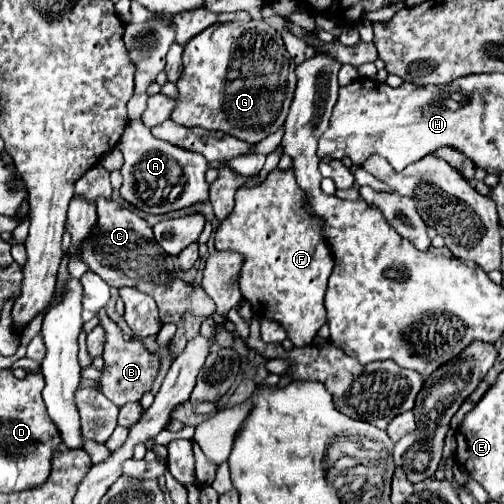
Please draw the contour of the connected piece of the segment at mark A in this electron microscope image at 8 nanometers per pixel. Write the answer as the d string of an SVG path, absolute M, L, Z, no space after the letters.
M137 122L127 126L117 148L125 156L121 168L121 196L135 208L149 214L167 214L209 200L209 184L205 180L207 160L197 156L197 152L185 152L183 148L173 148L173 144L163 144L163 140L153 138L151 132Z

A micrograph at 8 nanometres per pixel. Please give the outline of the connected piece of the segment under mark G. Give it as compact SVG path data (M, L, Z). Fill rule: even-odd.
M255 20L213 24L213 28L205 28L201 36L195 36L193 40L189 40L189 44L185 44L183 66L185 66L183 74L175 84L179 88L175 110L171 114L171 120L175 124L187 128L199 126L205 130L217 130L235 136L247 144L257 144L269 134L283 128L297 84L295 80L297 64L289 58L281 34L277 34L269 24Z

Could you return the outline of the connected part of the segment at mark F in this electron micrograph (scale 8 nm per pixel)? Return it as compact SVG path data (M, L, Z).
M273 170L261 186L239 188L235 194L233 216L229 216L229 220L225 220L225 224L215 230L215 248L235 250L245 256L239 278L243 298L251 302L253 312L259 318L279 322L295 346L305 346L313 344L319 328L325 324L323 296L333 270L333 256L325 244L325 238L321 236L321 224L313 222L309 212L305 212L305 196L301 196L301 188L297 188L295 182L297 180L293 180L293 170Z

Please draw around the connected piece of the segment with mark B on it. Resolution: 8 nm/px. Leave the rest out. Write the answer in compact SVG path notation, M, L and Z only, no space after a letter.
M101 310L99 316L101 316L101 324L103 324L105 332L107 332L105 352L103 352L105 366L101 370L101 378L97 380L99 392L103 396L107 396L117 406L125 406L127 402L139 402L141 396L145 392L149 392L151 386L153 386L153 380L155 380L155 376L159 372L159 366L161 366L161 356L149 352L143 346L141 340L125 342L123 336L121 336L121 328L105 314L105 310Z

